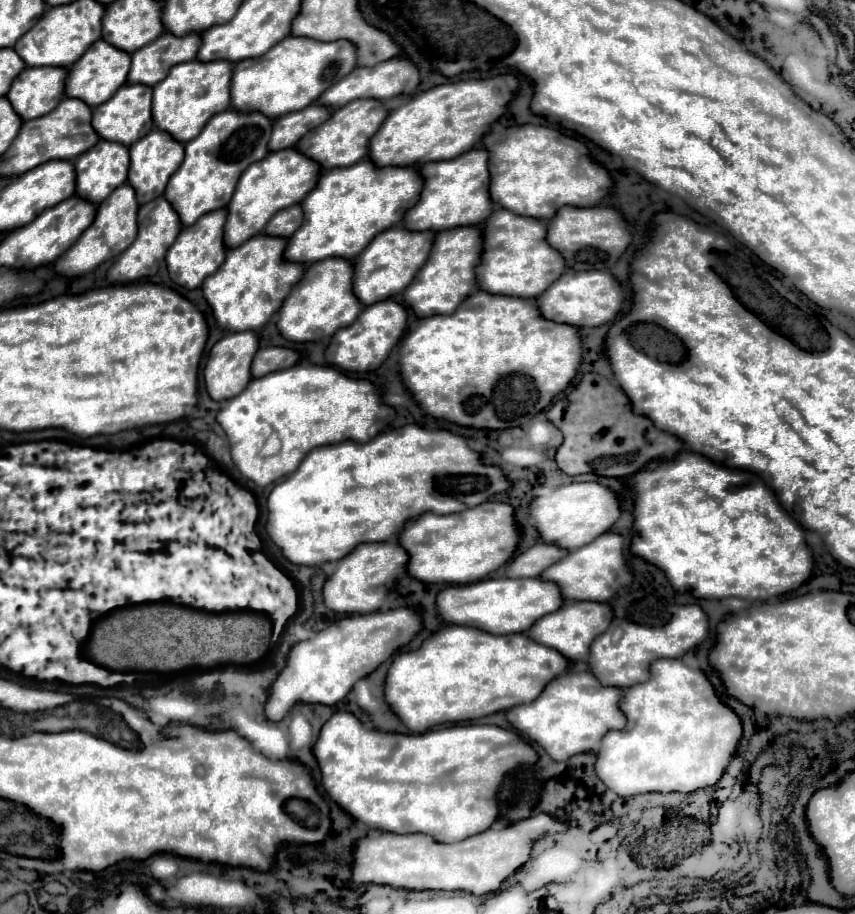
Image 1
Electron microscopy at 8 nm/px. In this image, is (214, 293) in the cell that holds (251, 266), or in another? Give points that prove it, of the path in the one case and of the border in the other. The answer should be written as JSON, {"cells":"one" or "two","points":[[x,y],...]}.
{"cells":"one","points":[[231,291]]}

